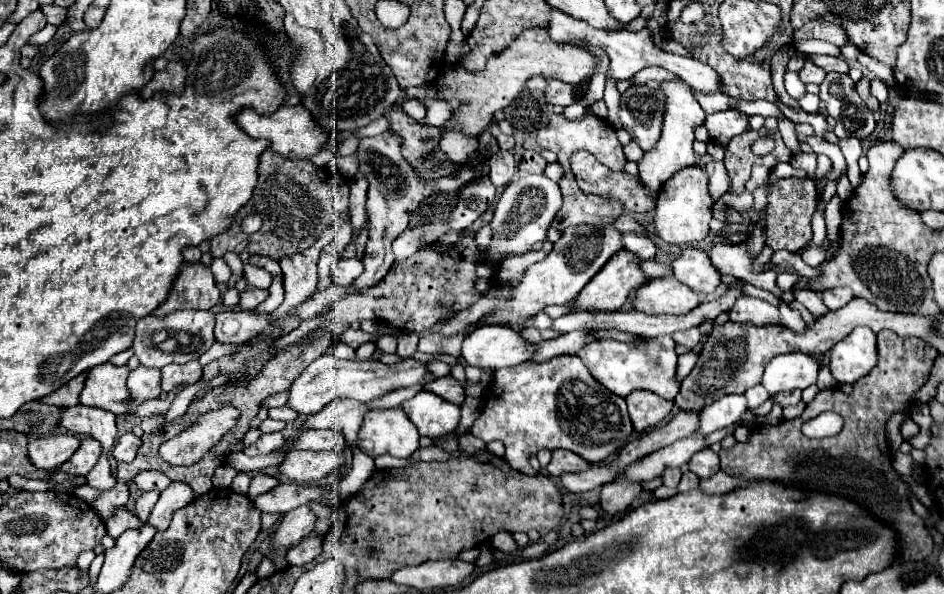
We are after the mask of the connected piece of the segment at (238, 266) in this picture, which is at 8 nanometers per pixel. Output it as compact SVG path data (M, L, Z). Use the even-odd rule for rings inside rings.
M235 252L225 254L225 256L223 256L223 260L225 260L225 262L229 264L229 268L231 268L231 278L229 278L227 286L229 286L229 288L233 288L233 286L235 286L235 282L237 282L239 278L243 278L243 262L241 262L239 254L235 254Z

